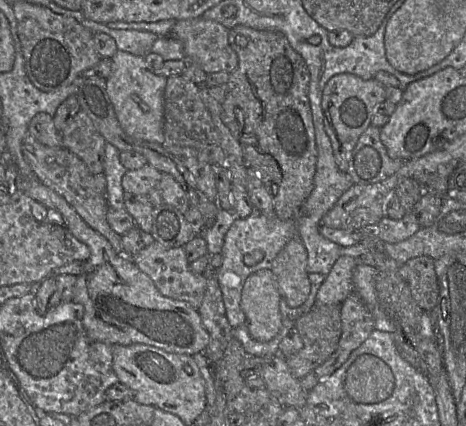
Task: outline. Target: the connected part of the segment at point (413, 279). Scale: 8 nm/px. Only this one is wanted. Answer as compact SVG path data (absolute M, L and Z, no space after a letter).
M418 256L400 265L399 272L407 282L412 298L425 311L431 312L439 297L439 282L435 272L435 260Z

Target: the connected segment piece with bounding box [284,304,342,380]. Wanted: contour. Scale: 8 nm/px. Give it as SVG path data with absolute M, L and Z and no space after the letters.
M341 304L314 305L297 319L295 327L302 338L303 348L284 359L291 374L301 380L337 349L342 333Z

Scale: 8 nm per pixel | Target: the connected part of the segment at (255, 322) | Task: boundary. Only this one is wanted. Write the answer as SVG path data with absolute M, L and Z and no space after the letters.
M271 269L251 274L245 281L240 306L250 336L259 342L271 340L281 328L278 282Z

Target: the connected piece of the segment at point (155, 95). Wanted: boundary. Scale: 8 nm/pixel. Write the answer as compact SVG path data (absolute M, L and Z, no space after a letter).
M118 50L110 60L111 60L111 74L106 79L107 92L114 106L117 119L122 129L127 135L131 137L162 144L164 141L164 94L165 94L167 78L162 75L158 75L154 73L153 70L148 66L145 57L142 57L142 56L136 56L133 54Z

